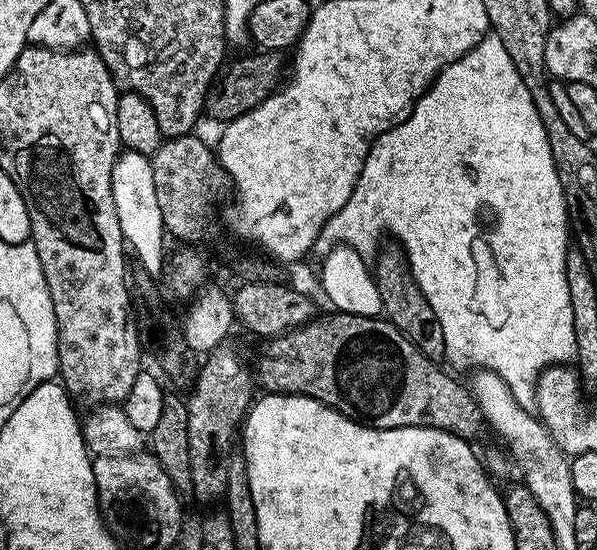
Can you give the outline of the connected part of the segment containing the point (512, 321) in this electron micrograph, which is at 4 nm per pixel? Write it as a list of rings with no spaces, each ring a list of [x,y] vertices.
[[[492,32],[486,34],[482,42],[475,44],[471,52],[449,66],[444,66],[433,79],[433,85],[417,99],[408,118],[376,138],[369,149],[369,155],[365,157],[363,170],[347,204],[343,204],[343,208],[332,214],[321,227],[320,241],[326,242],[326,247],[329,248],[344,244],[355,248],[362,256],[369,256],[378,249],[384,230],[390,230],[398,238],[394,239],[409,257],[409,271],[412,272],[413,279],[419,284],[419,288],[423,288],[427,304],[435,308],[435,316],[439,316],[439,324],[443,324],[445,358],[457,366],[473,366],[472,368],[495,372],[505,381],[521,407],[532,411],[536,400],[537,378],[541,371],[548,366],[572,363],[577,352],[571,296],[567,296],[565,275],[565,257],[571,248],[571,223],[569,210],[565,207],[563,188],[555,172],[555,160],[551,160],[551,144],[547,144],[543,120],[539,120],[539,112],[535,112],[535,100],[531,100],[531,92],[527,92],[523,80],[519,80],[519,72],[515,72],[515,64],[507,53],[507,48],[503,48],[503,40],[499,40],[499,36]]]

